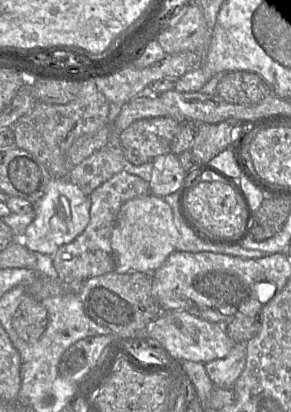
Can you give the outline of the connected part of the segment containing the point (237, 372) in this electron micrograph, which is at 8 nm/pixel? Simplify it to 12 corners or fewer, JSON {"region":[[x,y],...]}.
{"region":[[246,343],[205,363],[216,388],[233,388],[245,369]]}

